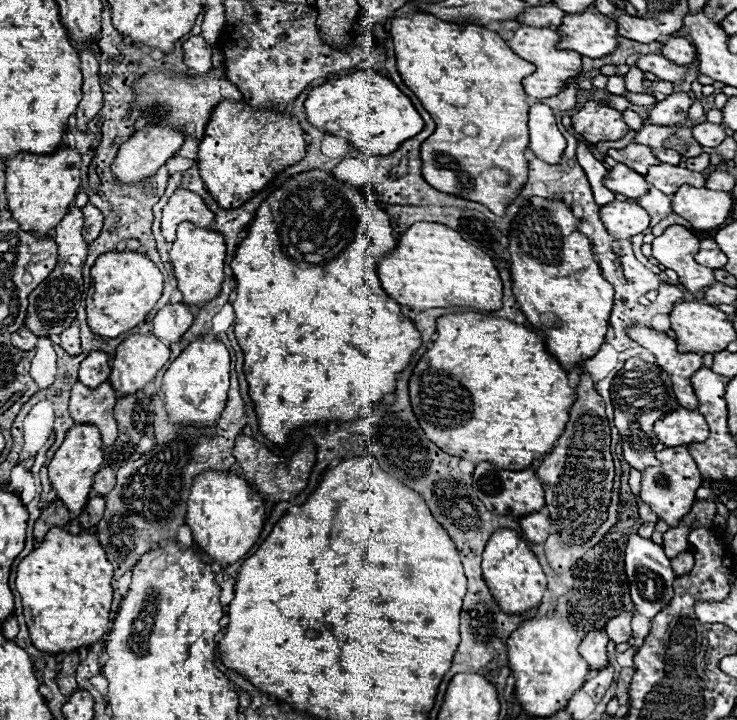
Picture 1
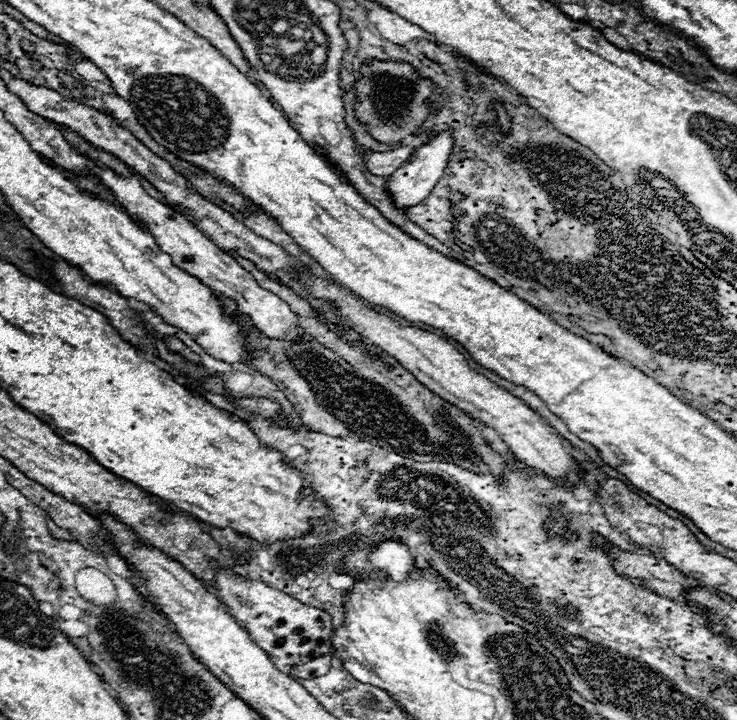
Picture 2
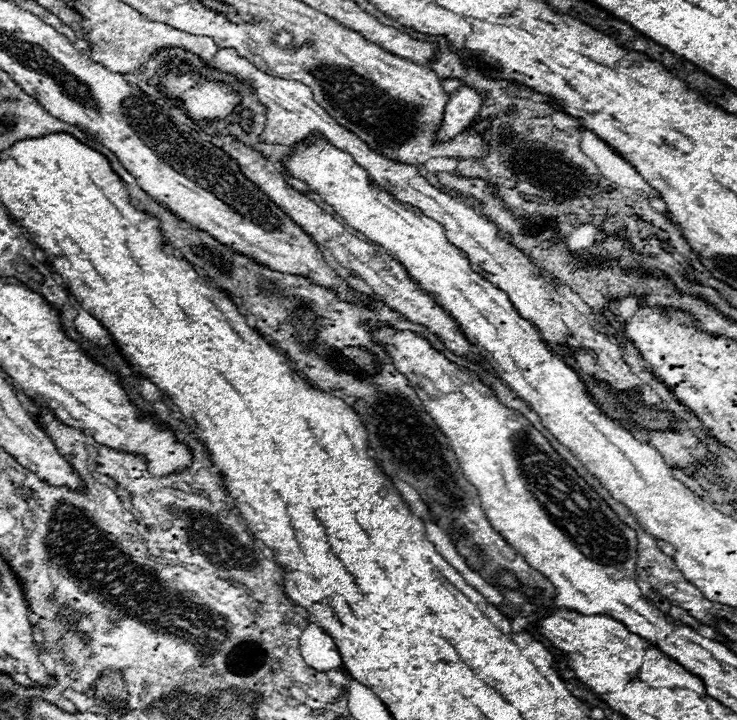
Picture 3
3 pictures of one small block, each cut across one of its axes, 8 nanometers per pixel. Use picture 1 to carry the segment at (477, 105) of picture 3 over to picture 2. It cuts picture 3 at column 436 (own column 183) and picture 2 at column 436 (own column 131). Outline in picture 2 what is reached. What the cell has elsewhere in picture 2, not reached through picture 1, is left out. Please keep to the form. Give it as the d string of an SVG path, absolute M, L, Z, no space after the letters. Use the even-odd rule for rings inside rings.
M450 132L438 134L434 140L416 148L414 154L394 174L388 176L388 192L392 194L392 202L396 202L396 208L408 210L428 198L428 194L432 192L432 188L438 184L438 180L442 178L442 174L446 170L446 164L448 164L448 158L452 152L452 142L454 140L452 140Z

